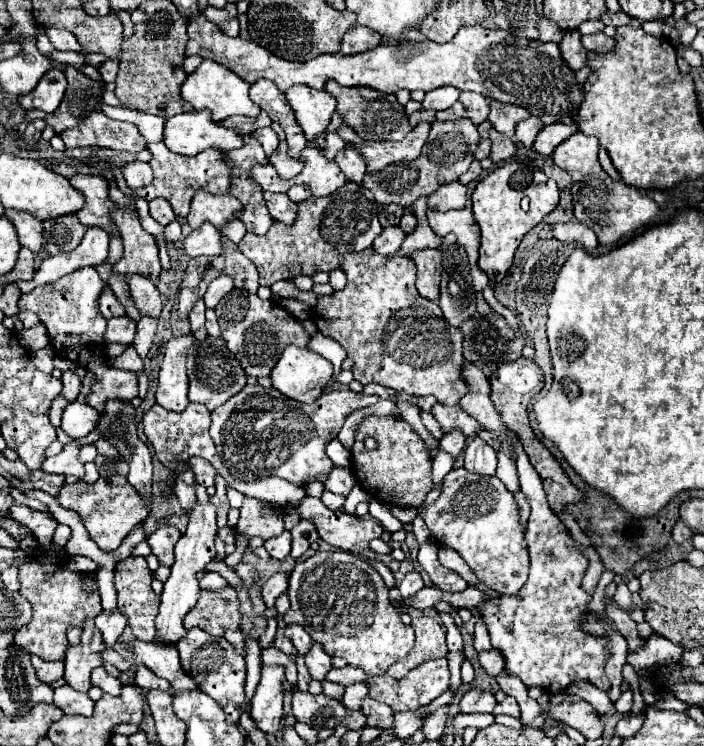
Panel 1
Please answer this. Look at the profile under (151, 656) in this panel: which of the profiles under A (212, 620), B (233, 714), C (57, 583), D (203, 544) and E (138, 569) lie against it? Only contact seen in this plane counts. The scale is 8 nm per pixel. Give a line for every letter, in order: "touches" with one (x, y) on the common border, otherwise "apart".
A: apart
B: touches (183, 668)
C: apart
D: touches (163, 641)
E: touches (144, 640)

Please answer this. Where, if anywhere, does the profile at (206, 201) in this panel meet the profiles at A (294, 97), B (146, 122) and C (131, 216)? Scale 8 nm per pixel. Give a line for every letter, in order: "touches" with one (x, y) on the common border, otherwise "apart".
A: apart
B: apart
C: apart

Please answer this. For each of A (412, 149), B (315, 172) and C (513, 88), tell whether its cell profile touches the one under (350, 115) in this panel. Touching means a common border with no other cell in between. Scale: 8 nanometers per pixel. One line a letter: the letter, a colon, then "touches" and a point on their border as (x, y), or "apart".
A: touches (389, 140)
B: apart
C: touches (357, 85)

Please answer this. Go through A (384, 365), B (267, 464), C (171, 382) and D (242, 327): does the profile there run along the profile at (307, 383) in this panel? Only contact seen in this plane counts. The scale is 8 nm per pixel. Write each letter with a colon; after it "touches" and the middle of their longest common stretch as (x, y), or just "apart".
A: apart
B: touches (296, 400)
C: apart
D: touches (281, 354)

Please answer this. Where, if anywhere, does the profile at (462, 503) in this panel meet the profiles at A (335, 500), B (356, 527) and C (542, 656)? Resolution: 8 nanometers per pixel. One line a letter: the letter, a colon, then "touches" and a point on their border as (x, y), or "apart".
A: apart
B: apart
C: touches (528, 567)

